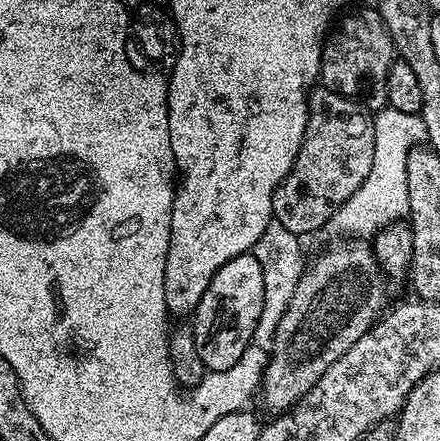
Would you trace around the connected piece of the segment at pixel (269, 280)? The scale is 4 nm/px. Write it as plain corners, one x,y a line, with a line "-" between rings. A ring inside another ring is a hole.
273,219
250,251
261,265
263,290
261,315
258,316
258,323
254,328
252,343
268,353
271,353
274,346
274,335
278,330
278,323
290,306
298,280
304,274
306,257
304,258
301,242
303,241
299,235
290,232
288,228
283,227
280,221

